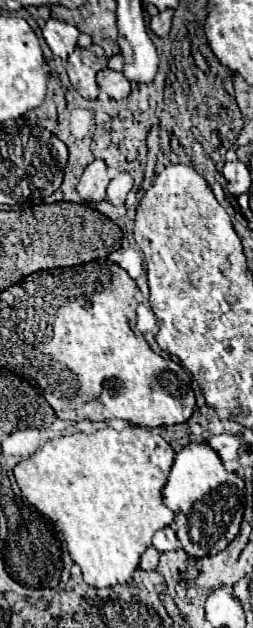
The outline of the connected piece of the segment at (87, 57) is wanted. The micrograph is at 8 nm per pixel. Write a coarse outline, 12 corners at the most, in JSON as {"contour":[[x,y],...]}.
{"contour":[[75,48],[67,60],[73,88],[95,100],[95,74],[107,68],[103,48]]}

